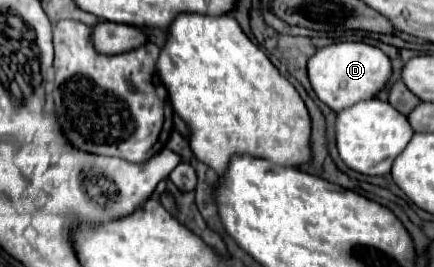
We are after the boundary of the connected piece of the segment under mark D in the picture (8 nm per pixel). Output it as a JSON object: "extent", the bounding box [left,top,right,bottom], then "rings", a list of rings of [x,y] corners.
{"extent":[308,42,392,112],"rings":[[[336,42],[328,44],[308,60],[308,80],[316,96],[334,112],[348,108],[360,100],[370,100],[390,78],[392,66],[388,56],[364,42]]]}

